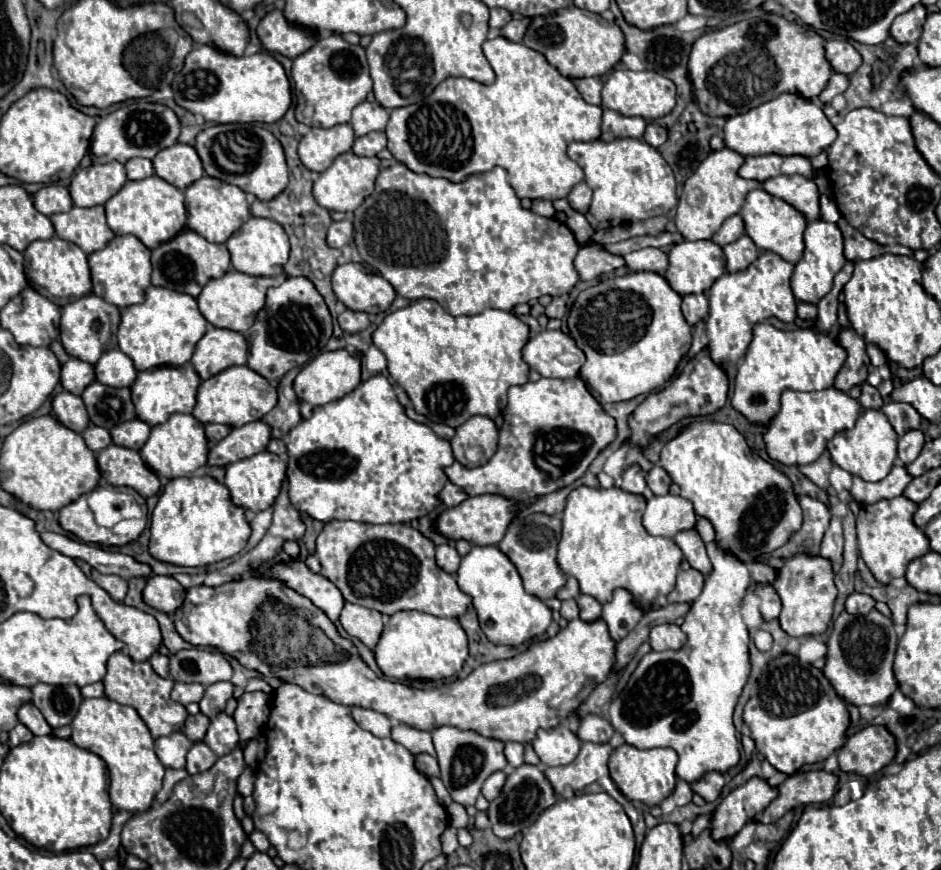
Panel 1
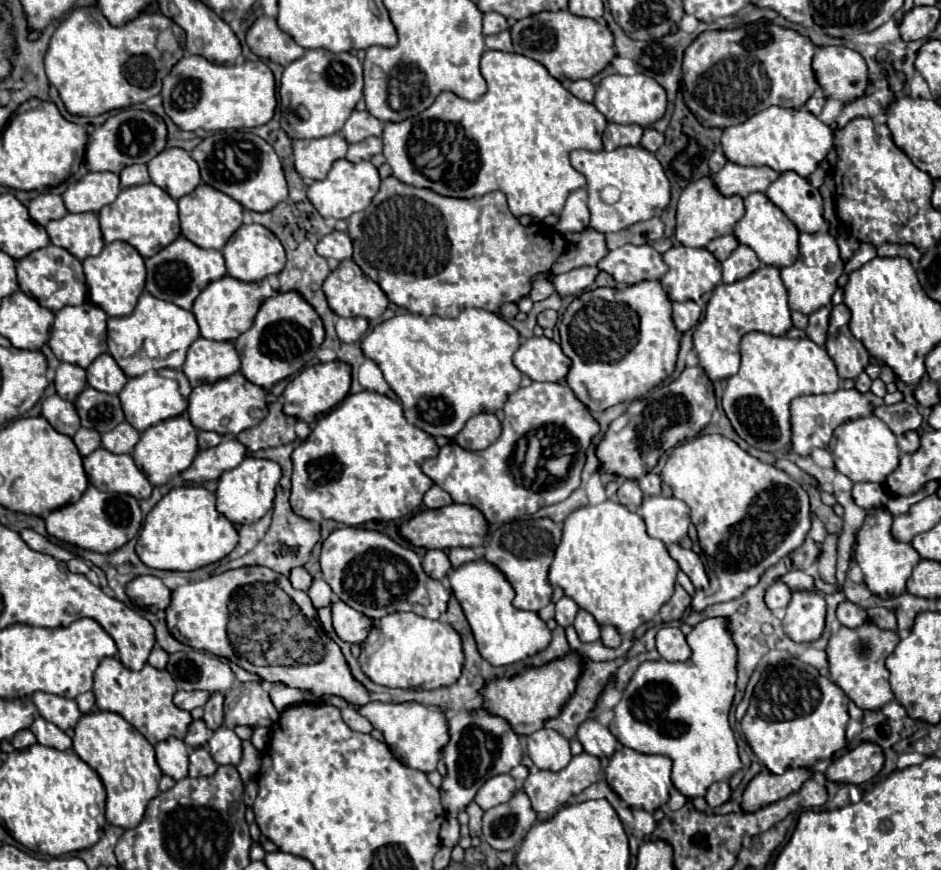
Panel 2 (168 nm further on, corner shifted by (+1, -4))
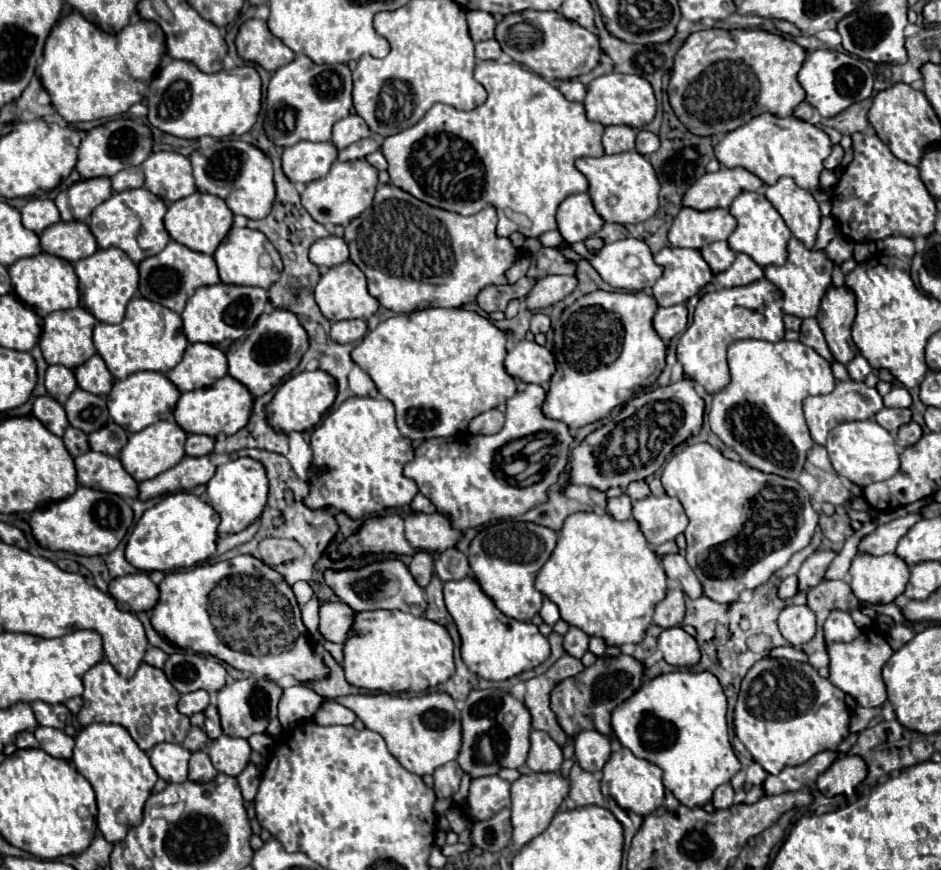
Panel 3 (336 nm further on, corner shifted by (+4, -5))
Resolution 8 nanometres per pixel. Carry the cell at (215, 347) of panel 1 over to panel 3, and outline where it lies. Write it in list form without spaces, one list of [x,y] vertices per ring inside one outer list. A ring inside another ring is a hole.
[[[191,343],[177,367],[169,371],[169,379],[181,393],[209,387],[227,375],[227,357],[209,343]]]

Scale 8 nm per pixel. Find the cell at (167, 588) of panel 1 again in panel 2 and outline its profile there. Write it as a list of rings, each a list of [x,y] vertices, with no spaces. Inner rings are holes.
[[[138,576],[126,584],[126,596],[130,602],[144,610],[166,610],[170,604],[170,590],[156,576]]]

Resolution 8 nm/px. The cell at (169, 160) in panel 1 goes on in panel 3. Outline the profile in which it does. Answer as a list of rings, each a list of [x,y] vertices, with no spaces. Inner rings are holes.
[[[151,153],[141,167],[145,173],[145,187],[161,197],[165,203],[179,201],[197,191],[191,163],[181,153]]]

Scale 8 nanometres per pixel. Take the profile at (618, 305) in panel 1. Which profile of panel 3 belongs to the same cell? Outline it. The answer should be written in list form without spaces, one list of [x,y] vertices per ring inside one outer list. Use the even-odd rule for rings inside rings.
[[[593,291],[579,297],[571,307],[567,307],[557,325],[555,325],[555,359],[557,371],[551,377],[547,399],[545,399],[545,415],[557,421],[565,421],[569,429],[577,429],[589,423],[595,423],[611,413],[613,407],[627,403],[633,394],[641,388],[655,382],[661,371],[665,369],[667,347],[657,335],[653,327],[653,317],[657,313],[657,301],[653,295],[645,291],[637,293],[617,293],[617,291]]]

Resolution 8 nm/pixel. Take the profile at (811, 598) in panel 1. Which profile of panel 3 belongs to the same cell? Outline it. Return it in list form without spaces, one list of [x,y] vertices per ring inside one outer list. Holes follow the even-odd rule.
[[[789,603],[779,615],[779,631],[791,645],[803,645],[813,639],[817,625],[809,605]]]

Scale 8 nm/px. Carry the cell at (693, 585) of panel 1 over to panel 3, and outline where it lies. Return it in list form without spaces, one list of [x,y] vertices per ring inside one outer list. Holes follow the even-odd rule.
[[[671,589],[667,597],[661,603],[657,603],[653,623],[667,629],[679,625],[683,617],[685,617],[685,595],[681,589]]]

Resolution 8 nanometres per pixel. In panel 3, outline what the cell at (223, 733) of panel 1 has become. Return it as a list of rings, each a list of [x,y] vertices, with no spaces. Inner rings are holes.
[[[221,735],[209,743],[209,757],[213,761],[213,767],[221,773],[227,773],[231,777],[237,777],[249,763],[251,747],[245,739]]]

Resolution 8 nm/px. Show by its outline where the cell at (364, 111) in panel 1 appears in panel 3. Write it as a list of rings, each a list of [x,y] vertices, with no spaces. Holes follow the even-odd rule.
[[[353,113],[353,115],[341,119],[333,125],[333,145],[337,149],[345,149],[351,143],[355,143],[359,139],[365,139],[369,135],[371,135],[369,125],[357,113]]]

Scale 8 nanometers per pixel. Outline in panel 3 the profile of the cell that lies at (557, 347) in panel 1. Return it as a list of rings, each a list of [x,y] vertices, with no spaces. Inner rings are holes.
[[[519,341],[515,349],[507,353],[505,369],[515,379],[543,385],[555,373],[555,357],[535,341]]]

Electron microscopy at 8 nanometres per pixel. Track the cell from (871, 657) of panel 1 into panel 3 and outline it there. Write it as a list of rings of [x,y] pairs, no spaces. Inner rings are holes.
[[[867,627],[851,643],[831,643],[827,647],[827,653],[829,653],[829,681],[835,687],[851,695],[861,707],[881,707],[887,701],[881,669],[885,661],[893,655],[893,649],[881,631],[877,631],[875,627]]]

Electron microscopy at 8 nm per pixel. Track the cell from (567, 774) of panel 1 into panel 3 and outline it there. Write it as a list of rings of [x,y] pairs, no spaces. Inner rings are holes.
[[[531,773],[531,775],[521,775],[513,785],[511,785],[511,821],[513,821],[513,843],[517,847],[525,845],[539,833],[543,833],[553,815],[557,813],[559,805],[563,799],[569,795],[571,783],[567,777],[561,773]]]

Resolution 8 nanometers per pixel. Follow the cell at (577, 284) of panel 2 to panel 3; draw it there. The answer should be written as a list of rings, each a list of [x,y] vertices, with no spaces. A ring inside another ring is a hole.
[[[549,275],[537,281],[531,293],[525,299],[527,309],[543,309],[559,303],[567,295],[571,295],[577,287],[575,275]]]

